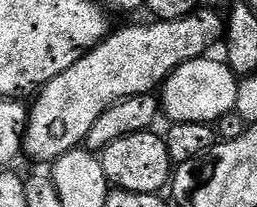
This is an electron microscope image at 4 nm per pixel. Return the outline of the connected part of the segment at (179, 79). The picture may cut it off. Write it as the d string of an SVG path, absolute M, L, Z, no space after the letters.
M203 56L196 60L188 60L172 72L160 87L160 110L170 117L171 123L211 124L217 123L222 117L233 115L236 111L239 75L230 71L225 61L218 62L211 56Z

